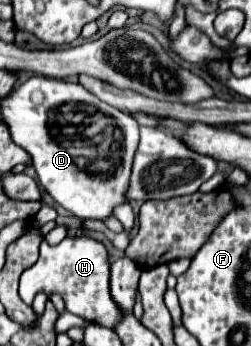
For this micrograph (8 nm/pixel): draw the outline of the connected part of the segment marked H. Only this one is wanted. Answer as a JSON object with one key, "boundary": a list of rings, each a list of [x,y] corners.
{"boundary":[[[66,237],[60,245],[52,247],[46,241],[42,241],[40,257],[32,267],[22,271],[18,291],[20,291],[20,299],[26,305],[32,305],[36,291],[44,291],[48,297],[58,293],[64,299],[66,309],[70,313],[80,315],[90,323],[116,329],[124,311],[120,311],[120,307],[110,295],[108,275],[110,275],[110,259],[104,243],[90,237]]]}

